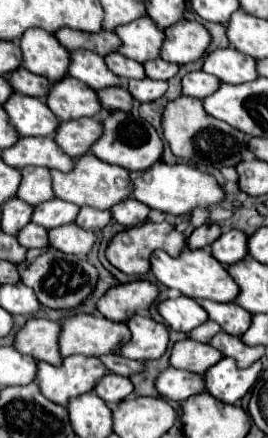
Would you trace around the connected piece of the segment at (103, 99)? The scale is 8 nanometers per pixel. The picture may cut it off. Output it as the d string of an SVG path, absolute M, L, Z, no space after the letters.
M104 87L100 91L96 91L102 107L106 111L130 111L132 109L132 95L122 89L122 87Z

